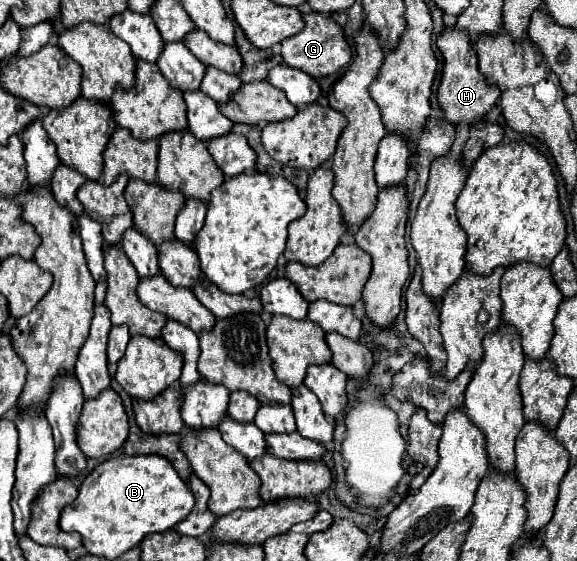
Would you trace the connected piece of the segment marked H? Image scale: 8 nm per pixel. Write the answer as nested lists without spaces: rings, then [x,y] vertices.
[[[454,25],[454,27],[446,27],[438,35],[436,45],[444,55],[444,73],[442,73],[442,83],[438,89],[438,101],[444,109],[444,119],[454,125],[458,125],[462,121],[476,123],[478,119],[484,119],[486,113],[496,103],[500,89],[496,85],[490,85],[486,81],[486,77],[482,75],[470,37],[466,35],[466,31],[462,31]]]

